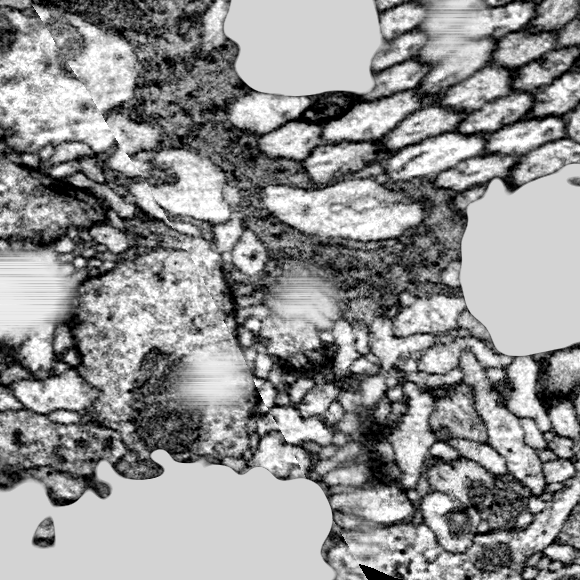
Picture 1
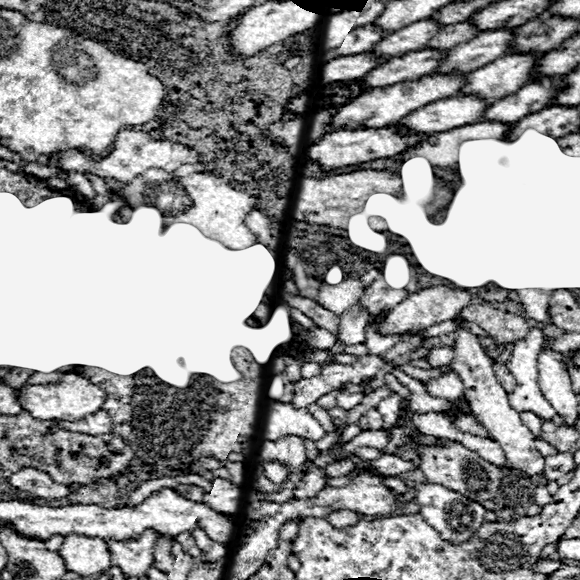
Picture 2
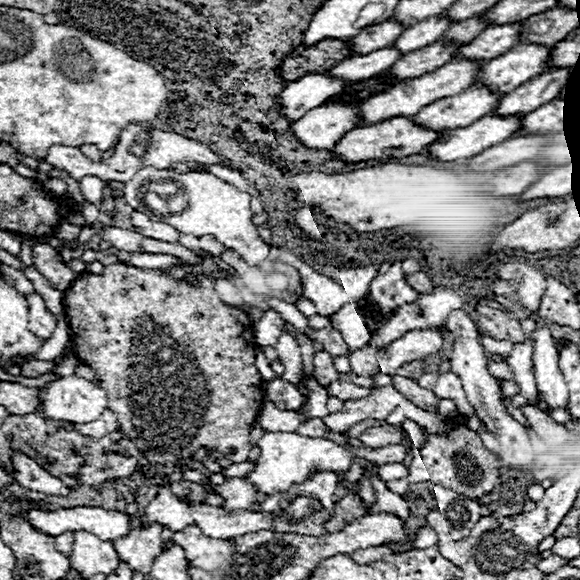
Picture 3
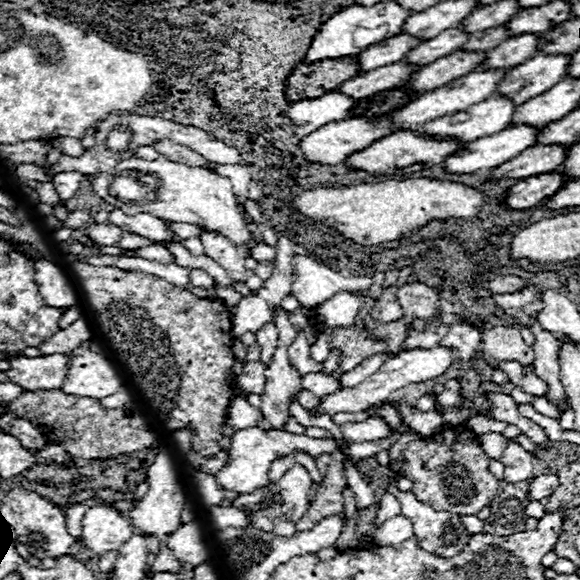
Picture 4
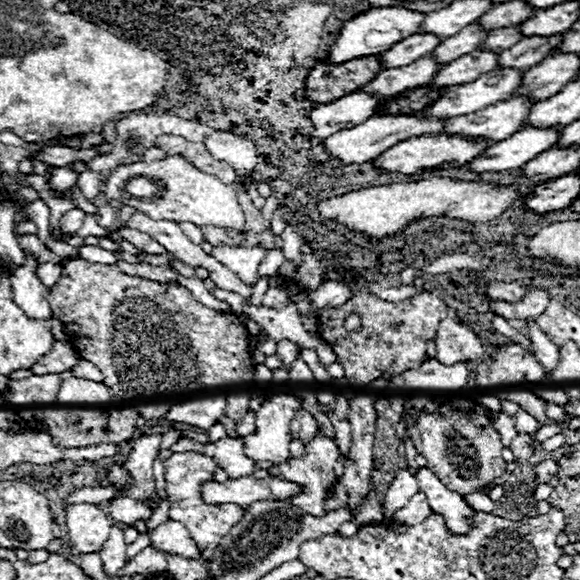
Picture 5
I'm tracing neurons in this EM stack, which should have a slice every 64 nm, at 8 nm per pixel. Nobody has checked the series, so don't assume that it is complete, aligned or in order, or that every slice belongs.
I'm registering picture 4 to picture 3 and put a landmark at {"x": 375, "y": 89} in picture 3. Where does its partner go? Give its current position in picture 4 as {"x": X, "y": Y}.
{"x": 372, "y": 109}

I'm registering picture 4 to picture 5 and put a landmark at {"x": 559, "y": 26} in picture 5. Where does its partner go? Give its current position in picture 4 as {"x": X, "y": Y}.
{"x": 557, "y": 21}

